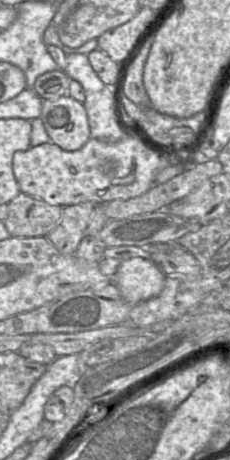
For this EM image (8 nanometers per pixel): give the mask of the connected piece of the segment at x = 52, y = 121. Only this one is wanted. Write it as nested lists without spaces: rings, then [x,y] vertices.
[[[70,96],[61,97],[54,101],[43,100],[39,118],[44,125],[50,141],[65,151],[72,152],[79,150],[91,138],[84,105]]]

